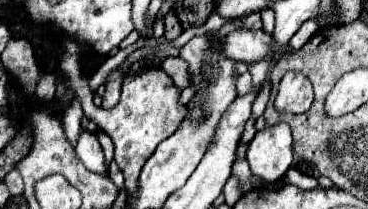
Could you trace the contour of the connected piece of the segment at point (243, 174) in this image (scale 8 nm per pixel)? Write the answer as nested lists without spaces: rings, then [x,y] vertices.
[[[246,158],[234,162],[232,174],[239,179],[244,193],[254,188],[254,184],[251,181],[252,173]]]

